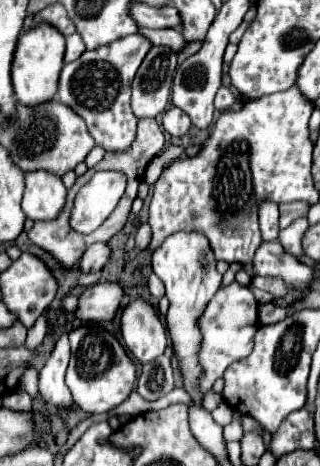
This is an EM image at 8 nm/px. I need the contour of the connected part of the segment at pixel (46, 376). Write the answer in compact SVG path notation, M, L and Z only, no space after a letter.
M62 334L57 340L52 355L39 374L39 394L47 404L57 406L59 410L67 412L73 398L69 388L65 386L65 370L71 358L68 334Z

